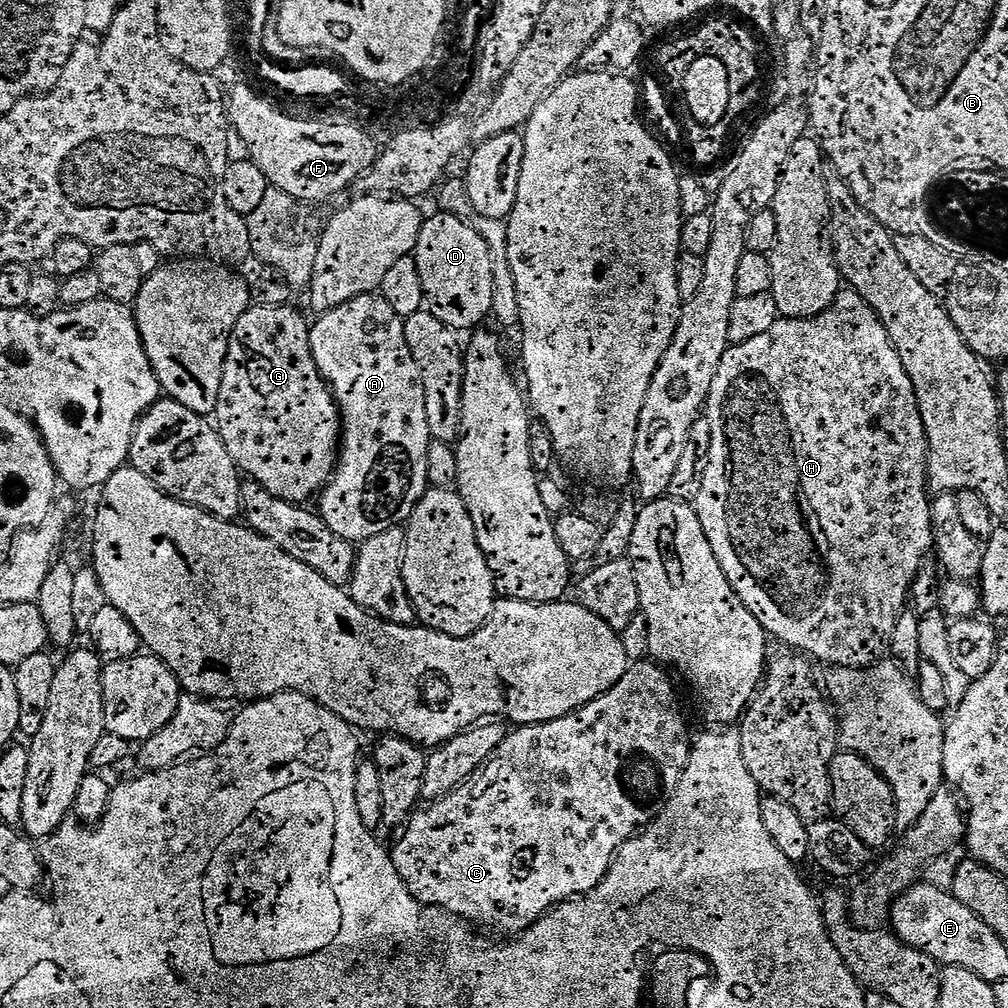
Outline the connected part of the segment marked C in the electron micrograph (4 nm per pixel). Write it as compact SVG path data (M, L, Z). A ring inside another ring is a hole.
M651 663L640 664L637 668L635 665L610 692L568 716L541 724L526 724L509 731L508 737L500 744L500 753L493 756L483 769L484 785L480 792L475 792L473 785L466 783L449 796L424 806L428 808L421 807L411 813L406 824L408 829L397 842L396 848L391 849L391 853L394 866L406 870L408 889L421 904L443 908L452 916L461 917L476 926L485 924L496 932L504 932L509 928L512 934L524 934L557 906L565 904L567 900L589 895L599 884L604 883L621 849L637 835L638 830L655 821L652 819L660 812L660 796L671 797L677 791L693 750L694 741L688 737L688 724L680 713L676 688L671 678L664 673L667 671L659 663Z

